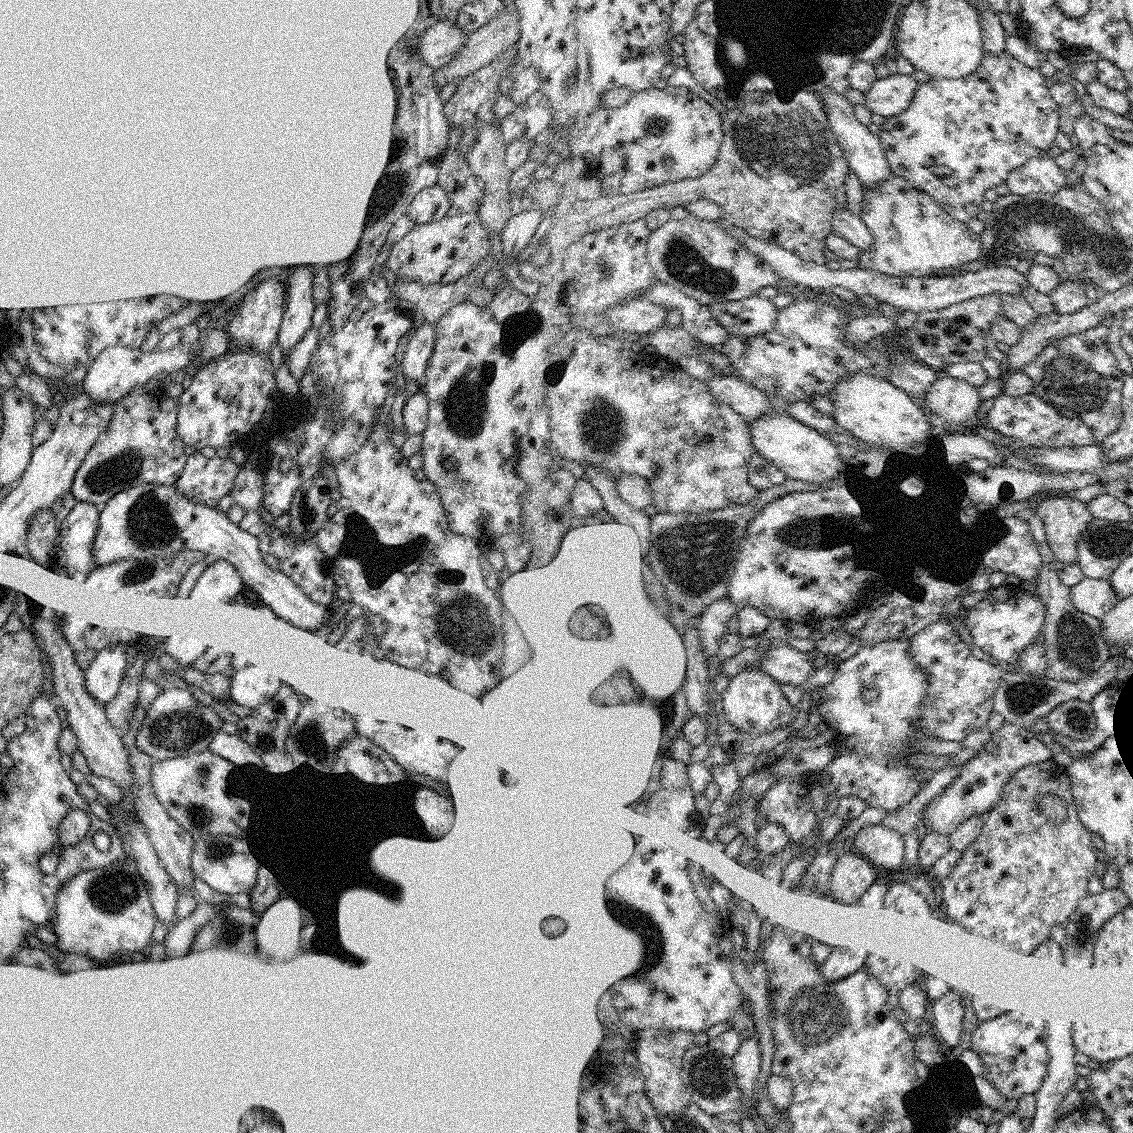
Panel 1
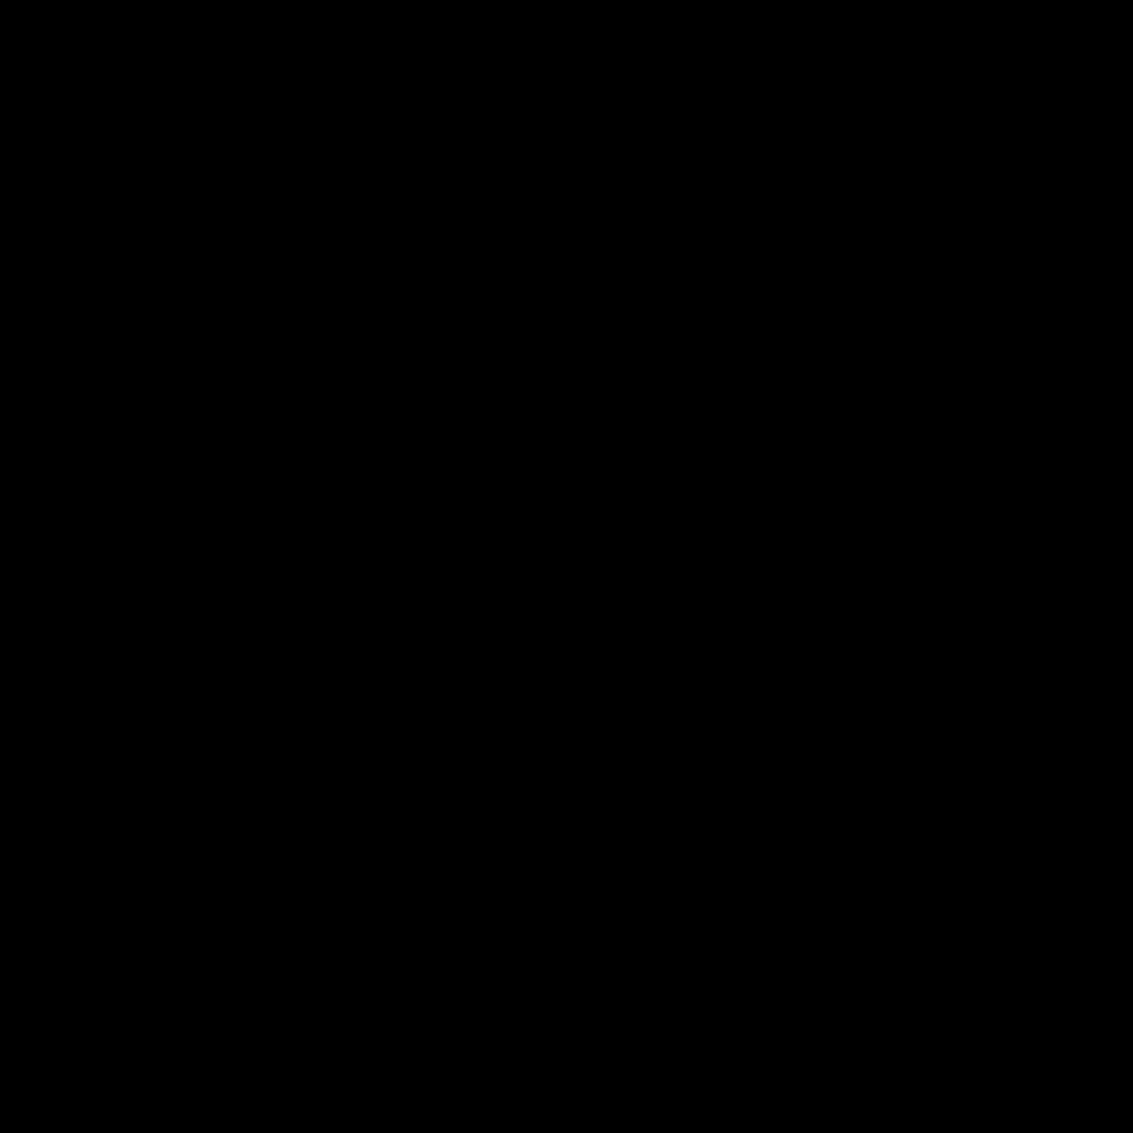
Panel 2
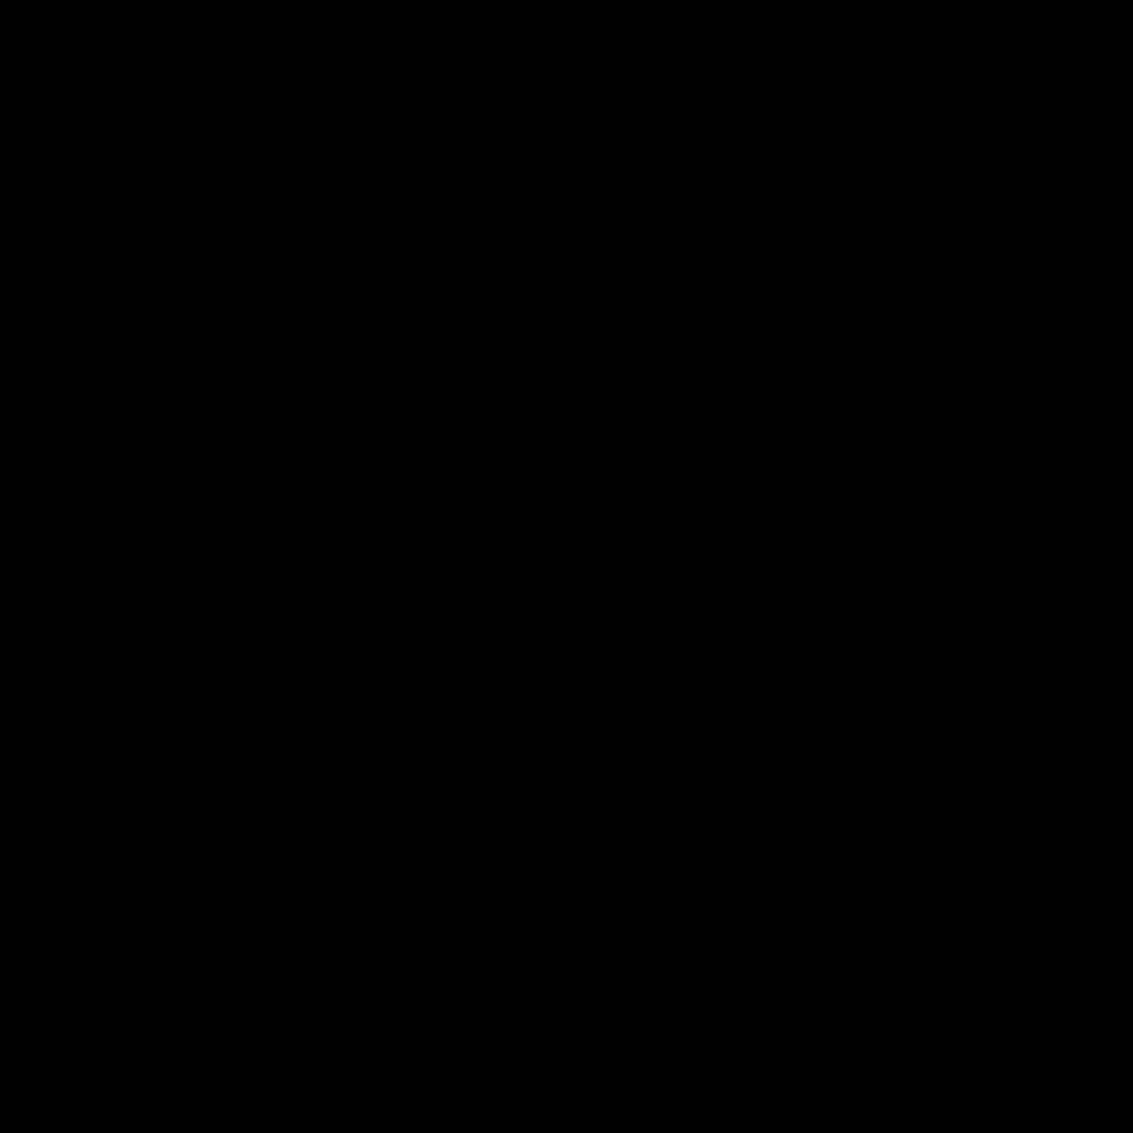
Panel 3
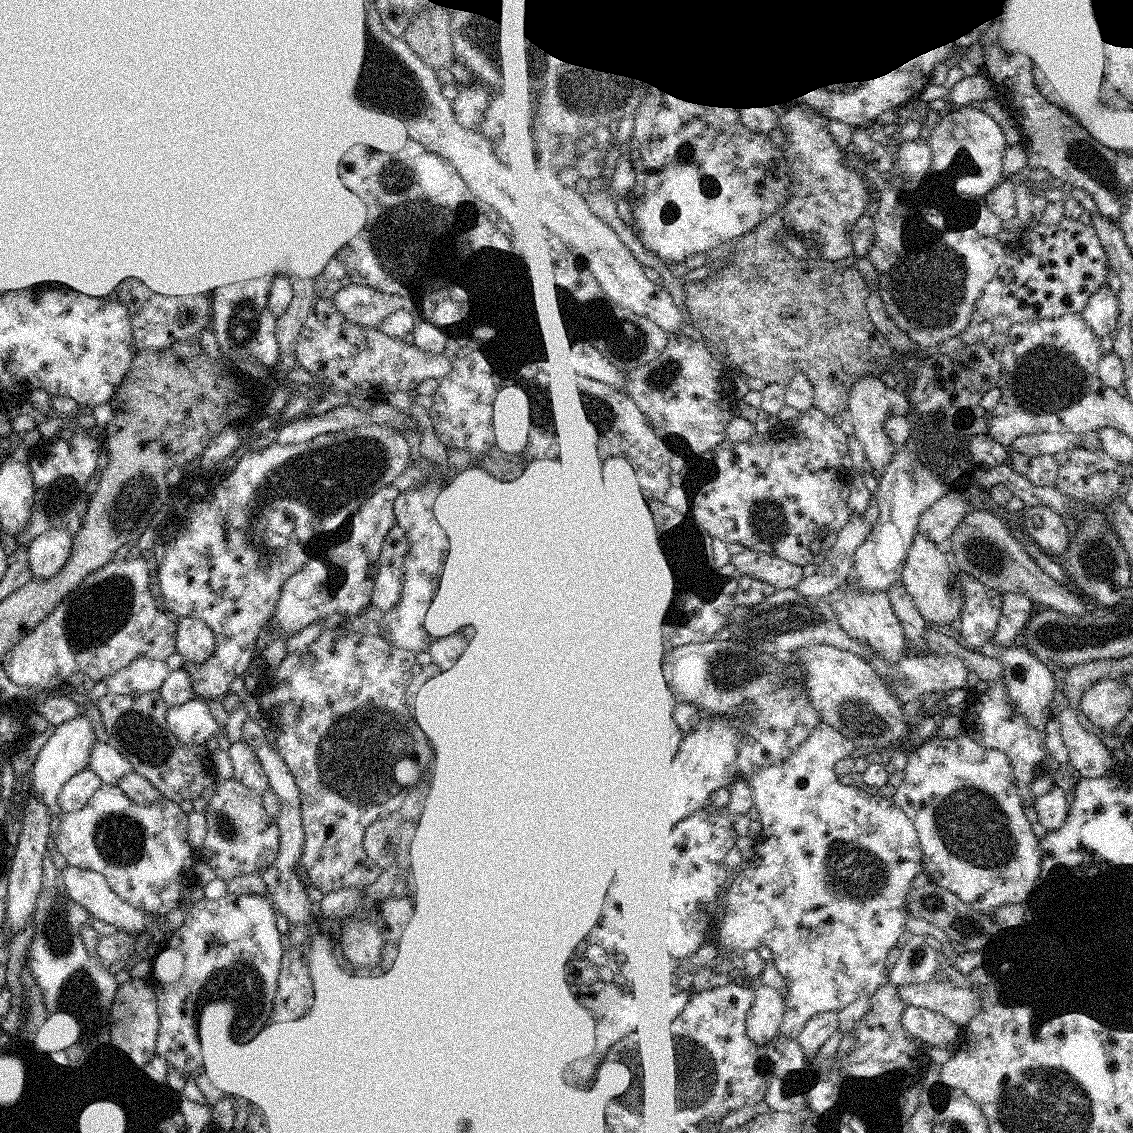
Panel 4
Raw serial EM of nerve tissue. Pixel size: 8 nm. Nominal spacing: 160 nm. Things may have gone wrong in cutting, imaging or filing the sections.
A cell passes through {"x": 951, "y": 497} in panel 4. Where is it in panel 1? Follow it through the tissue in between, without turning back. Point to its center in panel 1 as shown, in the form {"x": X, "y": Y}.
{"x": 953, "y": 400}

